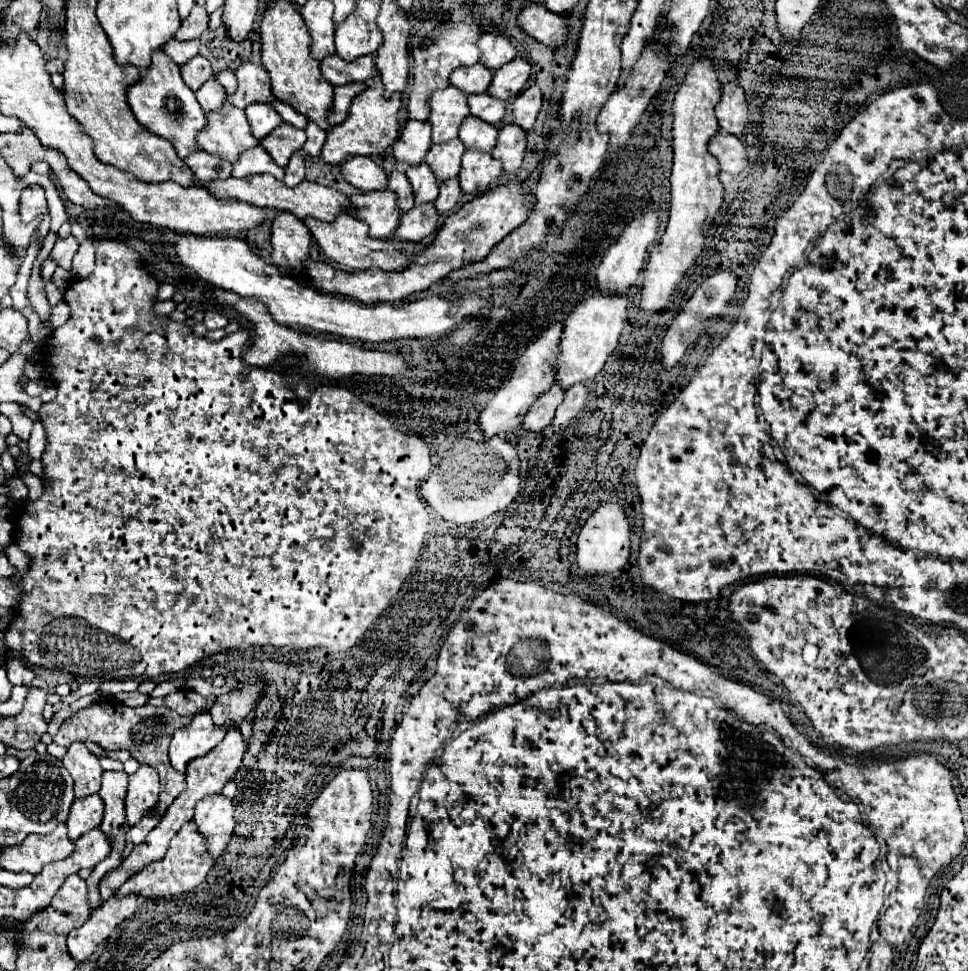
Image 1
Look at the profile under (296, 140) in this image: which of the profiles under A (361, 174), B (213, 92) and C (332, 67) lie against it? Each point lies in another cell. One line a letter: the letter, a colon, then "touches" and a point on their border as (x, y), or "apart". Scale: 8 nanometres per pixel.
A: apart
B: apart
C: apart

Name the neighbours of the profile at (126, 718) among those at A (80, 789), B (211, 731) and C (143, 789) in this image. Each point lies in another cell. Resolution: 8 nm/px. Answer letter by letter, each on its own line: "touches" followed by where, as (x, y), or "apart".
A: touches (76, 741)
B: touches (169, 744)
C: touches (158, 779)

